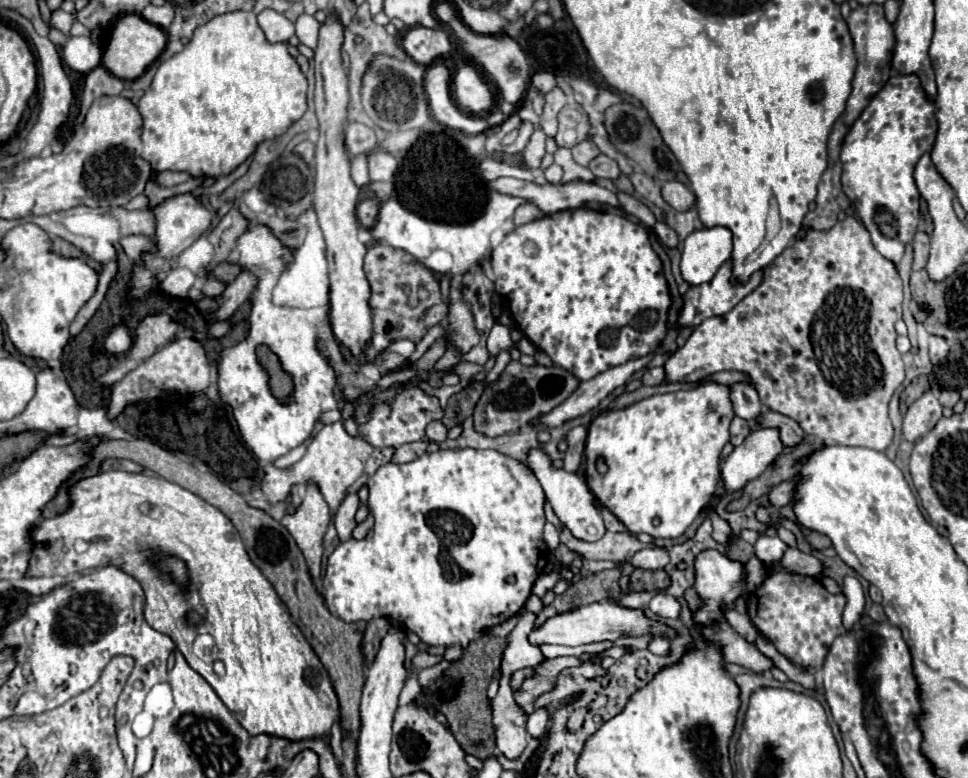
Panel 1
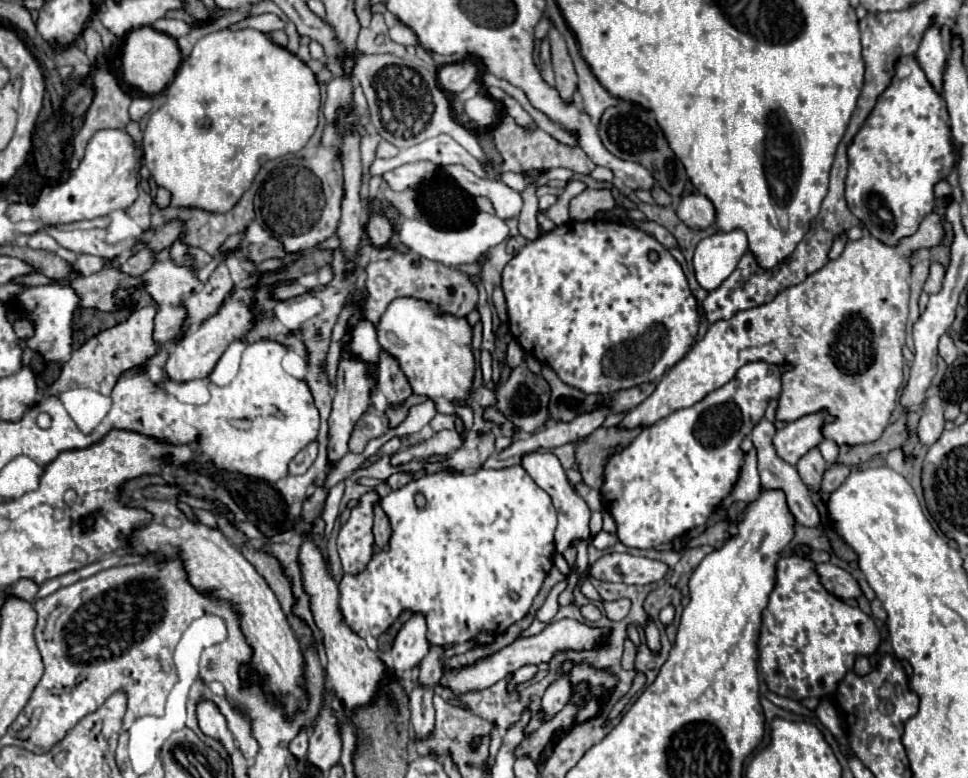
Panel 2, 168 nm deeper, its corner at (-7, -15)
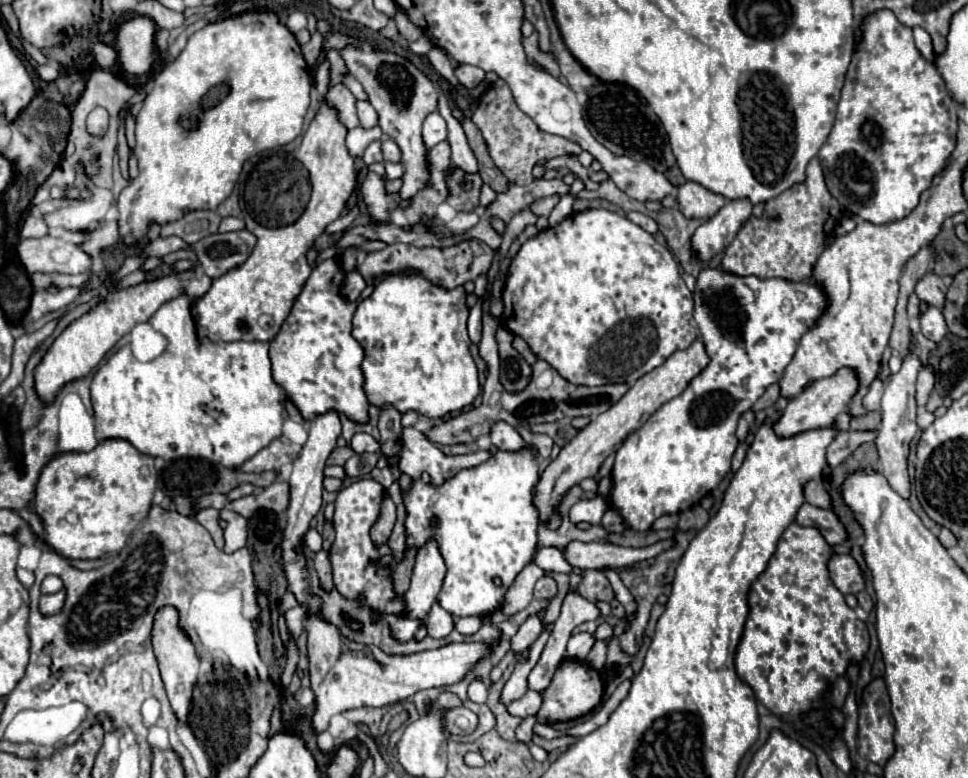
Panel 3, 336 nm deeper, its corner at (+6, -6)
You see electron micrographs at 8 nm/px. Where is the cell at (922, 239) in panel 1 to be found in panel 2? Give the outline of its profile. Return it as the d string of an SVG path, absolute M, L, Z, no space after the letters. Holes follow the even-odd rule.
M931 263L931 271L929 271L929 277L927 277L927 283L925 283L923 291L927 295L939 293L941 287L943 287L943 275L945 275L945 267L939 265L939 263Z

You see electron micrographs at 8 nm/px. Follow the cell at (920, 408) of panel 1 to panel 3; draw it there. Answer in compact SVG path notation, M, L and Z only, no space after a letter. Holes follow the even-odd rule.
M924 366L918 372L918 382L916 382L916 404L918 404L918 408L924 408L926 406L932 388L934 388L934 372L932 372L932 366Z

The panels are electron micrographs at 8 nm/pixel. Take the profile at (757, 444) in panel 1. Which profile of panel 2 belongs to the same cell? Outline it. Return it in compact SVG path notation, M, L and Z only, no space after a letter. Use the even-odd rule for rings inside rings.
M803 415L803 419L779 429L773 439L777 455L789 465L795 465L809 449L819 447L823 441L823 419L827 415Z

